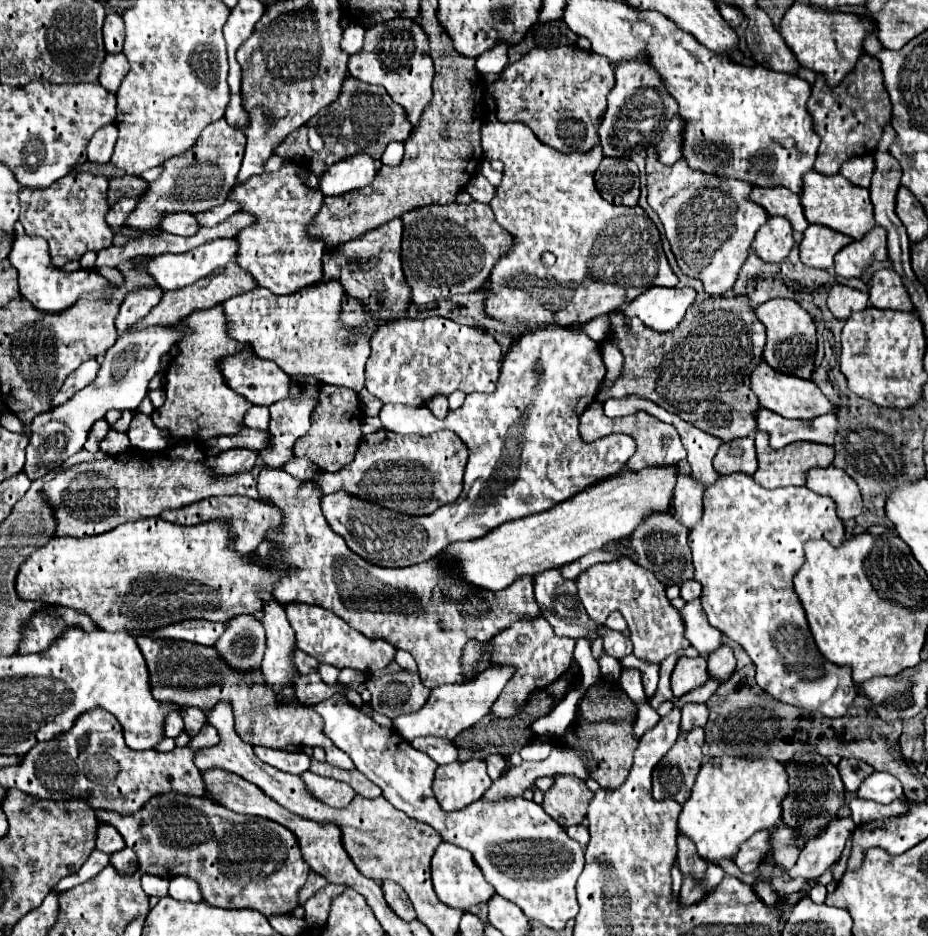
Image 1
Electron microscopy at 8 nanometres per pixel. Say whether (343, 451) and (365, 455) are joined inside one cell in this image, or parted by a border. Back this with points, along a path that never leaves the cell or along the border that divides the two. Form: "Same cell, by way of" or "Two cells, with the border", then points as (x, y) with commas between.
Two cells, with the border (318, 472), (334, 473), (347, 466), (354, 460), (360, 438), (363, 436)

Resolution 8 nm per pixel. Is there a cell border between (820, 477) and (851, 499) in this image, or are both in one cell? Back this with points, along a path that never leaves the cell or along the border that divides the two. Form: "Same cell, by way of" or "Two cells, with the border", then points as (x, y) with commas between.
Same cell, by way of (834, 486)

